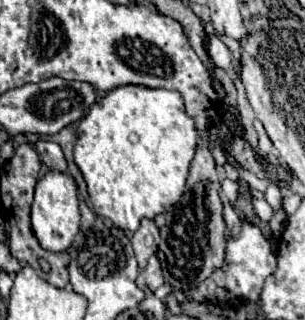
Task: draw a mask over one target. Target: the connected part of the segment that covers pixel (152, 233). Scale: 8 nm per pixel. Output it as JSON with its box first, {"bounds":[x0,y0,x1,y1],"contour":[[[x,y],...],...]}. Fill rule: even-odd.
{"bounds":[132,219,160,271],"contour":[[[142,219],[140,229],[132,237],[132,247],[138,259],[140,271],[146,267],[148,259],[158,251],[158,243],[160,243],[160,233],[156,223],[152,219]]]}

